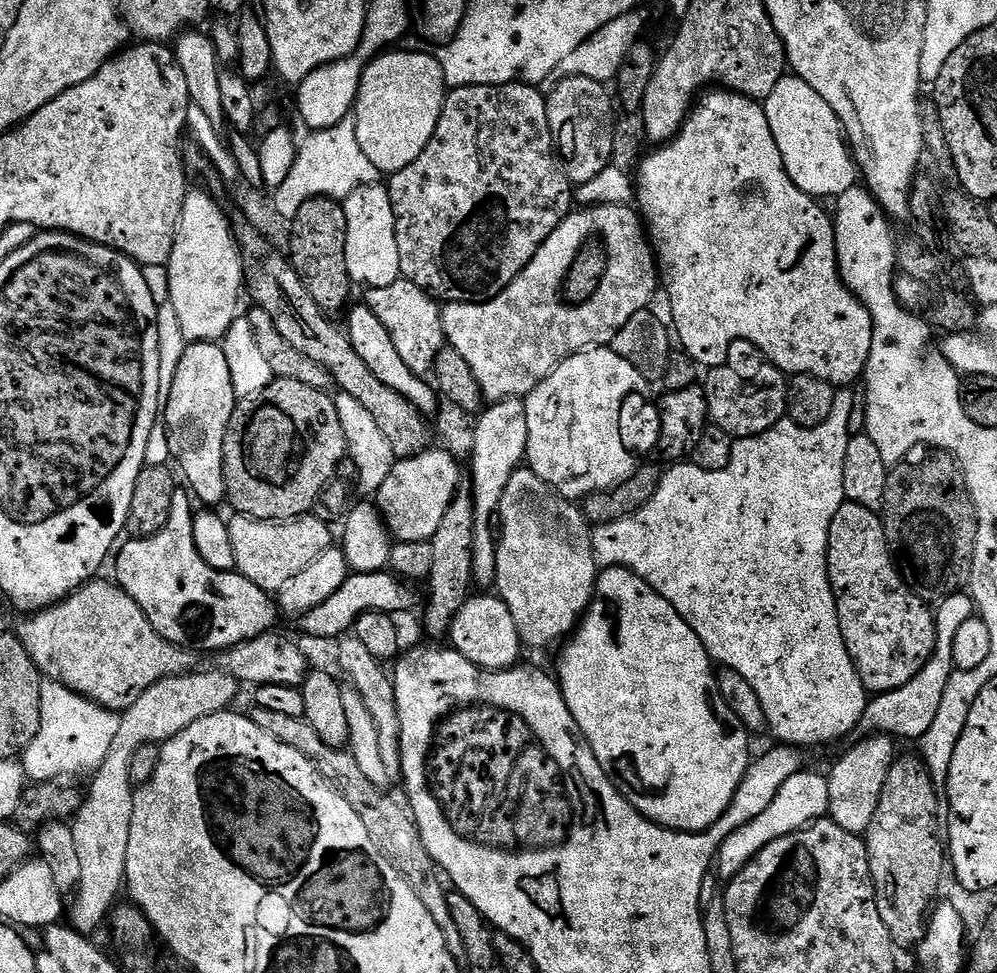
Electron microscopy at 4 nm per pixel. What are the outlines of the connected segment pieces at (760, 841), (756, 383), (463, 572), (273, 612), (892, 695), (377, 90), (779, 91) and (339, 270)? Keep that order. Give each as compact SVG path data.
M801 770L794 774L794 778L789 778L786 786L774 794L774 802L758 814L746 826L735 828L725 840L720 841L720 847L714 857L714 868L724 875L724 878L737 876L746 865L762 850L762 846L770 846L774 838L782 838L786 834L794 834L798 829L805 828L814 820L828 816L828 803L830 802L830 786L827 775L819 776L816 772Z
M771 366L765 367L765 372L757 376L743 376L738 369L732 367L707 369L702 387L708 403L709 421L734 438L761 436L779 420L785 419L789 377L779 368Z
M461 485L447 507L446 514L428 543L431 546L433 565L426 581L428 600L424 614L424 626L432 636L444 635L451 629L452 620L468 598L473 583L473 534L476 528L476 512L473 510L471 487Z
M177 490L172 493L170 518L161 532L153 536L129 539L127 541L129 544L115 553L117 556L114 580L120 589L130 594L130 598L134 598L134 602L138 602L150 626L154 626L154 630L158 630L162 638L183 648L191 648L197 654L203 652L220 654L233 648L235 644L264 635L275 625L272 623L275 622L276 616L278 617L278 608L273 597L258 586L254 586L254 582L250 582L235 570L230 572L214 570L202 558L202 554L198 554L198 546L194 542L194 511L192 512L194 500L187 491L184 491L185 493L183 491Z
M961 590L954 593L953 596L943 597L935 605L934 615L936 618L936 645L926 666L922 666L922 670L918 670L918 674L914 678L910 678L910 682L906 682L906 686L898 686L894 690L881 692L869 699L866 710L856 727L855 735L857 737L883 734L893 738L901 736L904 740L918 742L924 737L926 730L930 730L934 717L938 714L942 698L946 695L946 682L950 682L954 671L952 663L954 634L958 634L958 629L967 620L973 619L974 601L967 591Z
M385 50L364 65L354 109L358 145L380 174L406 170L434 134L446 95L442 68L426 53Z
M785 74L762 103L774 142L782 150L786 174L798 190L817 198L835 198L857 187L858 169L840 119L801 76Z
M328 196L310 198L298 210L297 216L290 221L290 227L292 227L292 237L288 240L286 252L292 261L292 269L296 271L298 278L302 278L302 286L310 290L310 298L314 298L314 302L318 302L318 306L324 312L343 313L349 303L347 300L351 298L354 291L354 285L346 270L346 214L343 203Z

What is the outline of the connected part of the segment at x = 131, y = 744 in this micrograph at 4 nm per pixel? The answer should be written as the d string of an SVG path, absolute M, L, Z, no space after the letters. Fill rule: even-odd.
M197 670L162 678L141 694L138 702L123 709L118 734L106 753L105 761L91 777L92 785L88 792L86 788L86 799L71 821L82 866L80 881L71 897L72 904L70 900L70 924L77 932L92 934L103 920L105 923L117 903L116 895L122 892L126 884L126 846L130 846L130 818L134 814L134 785L128 780L128 767L130 758L134 758L134 750L143 744L163 745L164 741L182 734L186 726L194 726L194 722L202 718L229 711L233 707L232 699L236 696L238 681L229 672L211 671Z

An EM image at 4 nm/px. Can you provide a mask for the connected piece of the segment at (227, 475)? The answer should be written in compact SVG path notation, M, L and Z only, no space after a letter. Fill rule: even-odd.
M273 378L268 386L258 394L237 399L236 409L226 426L224 435L224 481L226 482L226 500L236 507L235 511L241 516L250 516L253 520L294 520L298 516L309 515L315 509L316 500L320 497L322 486L336 475L336 466L346 455L348 443L346 434L342 434L342 422L338 418L336 401L327 391L306 386L303 382L294 382L290 378Z

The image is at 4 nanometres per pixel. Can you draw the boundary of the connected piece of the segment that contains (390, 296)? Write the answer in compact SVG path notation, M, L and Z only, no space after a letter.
M403 278L390 282L390 286L369 288L363 294L363 303L374 310L374 315L382 321L382 326L390 330L390 338L394 338L394 346L398 346L402 362L406 362L414 374L427 377L436 367L438 354L446 346L441 305L427 292L414 286L414 282Z

